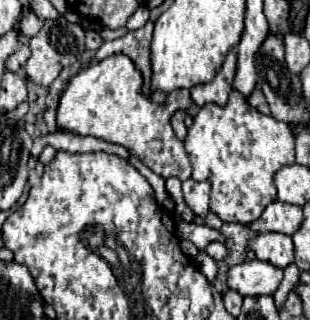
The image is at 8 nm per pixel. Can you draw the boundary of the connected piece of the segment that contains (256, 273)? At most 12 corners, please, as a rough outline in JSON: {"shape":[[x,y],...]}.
{"shape":[[244,261],[228,271],[240,295],[274,295],[284,271],[268,261]]}

